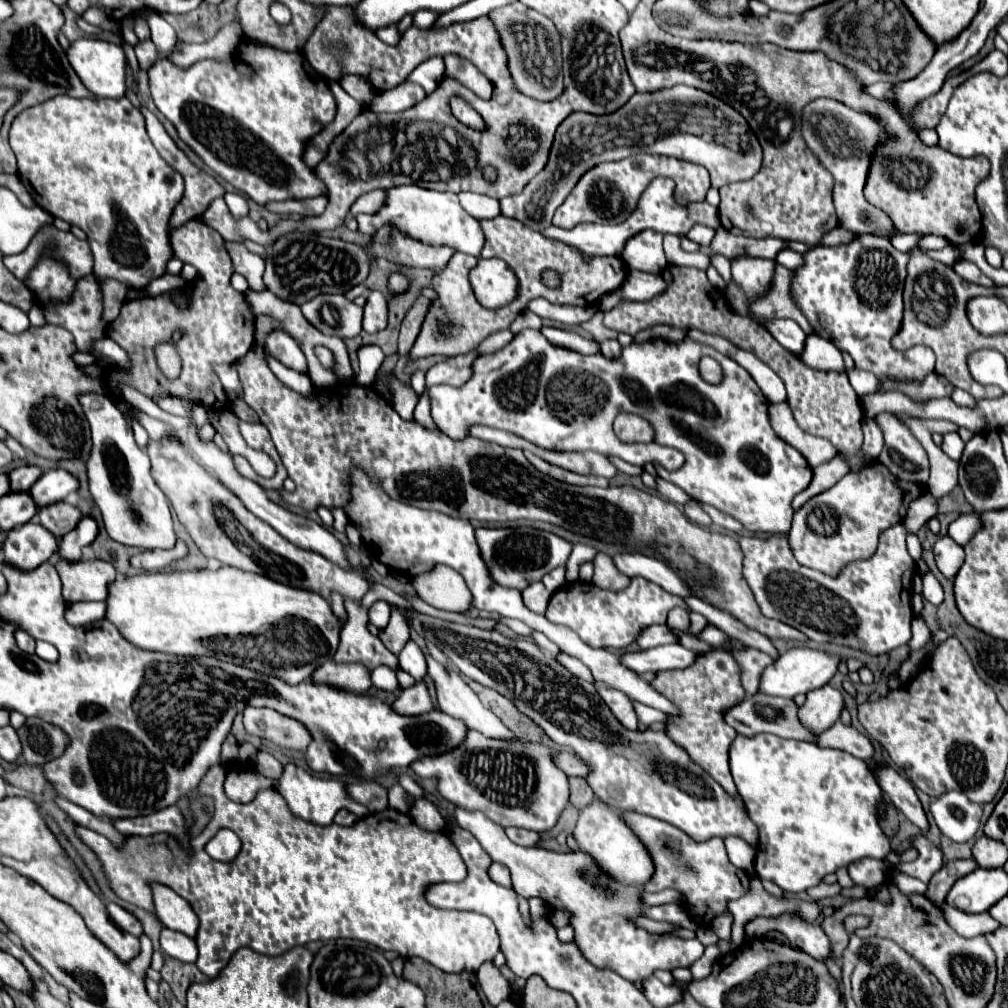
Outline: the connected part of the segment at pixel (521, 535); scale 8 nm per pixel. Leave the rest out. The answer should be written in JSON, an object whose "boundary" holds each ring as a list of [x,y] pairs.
{"boundary":[[[476,528],[476,542],[480,548],[480,556],[492,574],[492,580],[500,586],[524,590],[528,584],[538,582],[550,570],[566,564],[572,544],[542,530],[534,528]]]}

